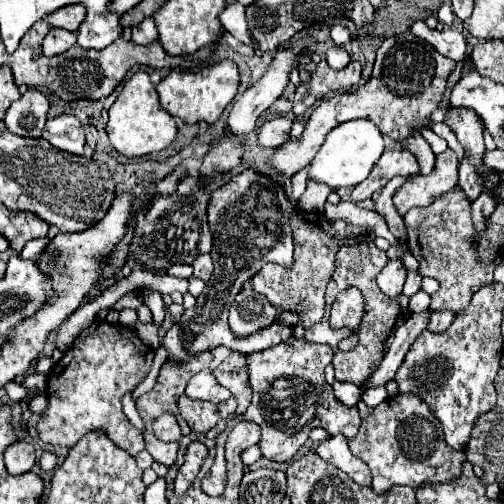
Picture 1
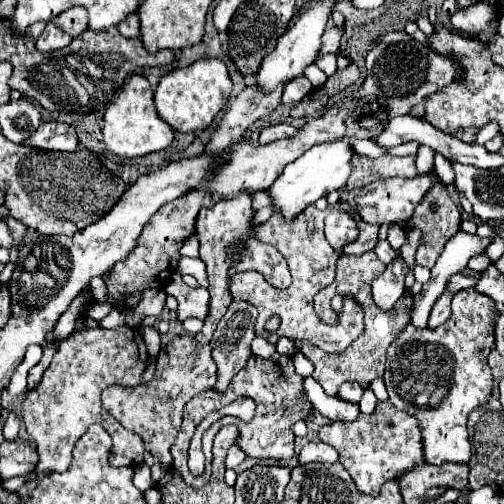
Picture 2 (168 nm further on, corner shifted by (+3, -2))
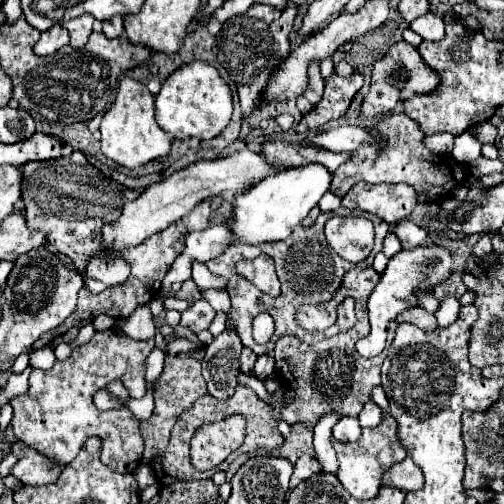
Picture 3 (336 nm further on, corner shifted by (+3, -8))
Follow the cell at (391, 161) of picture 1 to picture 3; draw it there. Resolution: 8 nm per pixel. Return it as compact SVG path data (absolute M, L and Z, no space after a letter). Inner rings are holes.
M393 112L383 120L379 120L373 128L381 132L381 140L377 144L363 144L353 152L353 160L341 164L333 172L333 184L331 184L333 194L345 196L349 188L357 182L369 182L369 184L405 182L405 184L411 184L417 192L425 192L429 202L437 202L439 198L449 196L451 190L465 180L469 170L463 164L459 164L451 154L429 152L421 144L425 134L421 132L419 124L407 114Z

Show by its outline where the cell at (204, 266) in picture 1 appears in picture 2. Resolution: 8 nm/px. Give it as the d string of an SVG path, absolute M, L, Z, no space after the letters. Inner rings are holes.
M175 272L173 278L169 278L169 282L165 284L165 292L175 296L179 302L177 314L179 320L187 320L187 318L199 318L205 320L209 314L209 292L207 288L189 288L185 286L185 282L181 280L181 276Z

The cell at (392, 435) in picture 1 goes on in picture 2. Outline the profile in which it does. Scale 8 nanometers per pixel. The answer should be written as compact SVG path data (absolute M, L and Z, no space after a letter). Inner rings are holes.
M377 402L373 414L361 414L355 422L329 422L321 426L319 440L339 452L339 462L351 474L355 486L369 496L377 496L387 480L397 480L403 472L425 462L417 420L397 410L391 402Z

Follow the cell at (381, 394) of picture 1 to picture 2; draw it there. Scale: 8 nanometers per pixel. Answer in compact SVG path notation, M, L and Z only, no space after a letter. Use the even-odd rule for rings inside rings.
M369 388L369 390L365 390L363 398L359 400L359 408L361 408L361 414L373 414L373 410L375 410L375 404L377 404L377 398L375 398L373 390L371 390L371 388Z

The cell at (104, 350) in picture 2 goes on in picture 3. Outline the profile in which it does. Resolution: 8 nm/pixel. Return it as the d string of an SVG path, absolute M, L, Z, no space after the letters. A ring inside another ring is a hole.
M111 328L111 330L95 332L95 336L89 342L75 348L73 354L67 360L55 362L55 366L51 370L39 370L39 368L33 370L31 376L29 376L29 394L15 396L11 400L11 406L13 406L11 426L13 426L13 432L15 432L17 440L35 448L37 452L41 452L51 462L55 462L63 468L77 456L77 452L85 444L87 436L95 434L103 440L101 462L107 468L111 468L115 472L135 472L139 460L143 458L143 438L141 438L141 432L139 432L139 422L131 422L133 414L129 410L109 410L109 412L99 410L93 404L93 394L99 388L119 380L125 386L125 390L129 392L131 398L145 396L145 392L147 392L147 388L145 388L145 358L153 348L155 348L155 340L139 342L139 340L133 340L133 338L125 336L121 330Z

